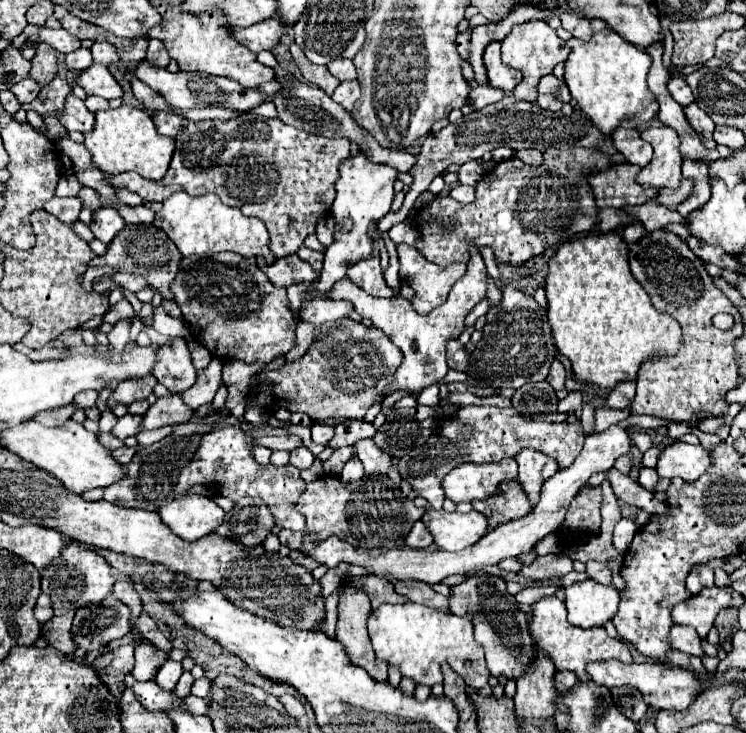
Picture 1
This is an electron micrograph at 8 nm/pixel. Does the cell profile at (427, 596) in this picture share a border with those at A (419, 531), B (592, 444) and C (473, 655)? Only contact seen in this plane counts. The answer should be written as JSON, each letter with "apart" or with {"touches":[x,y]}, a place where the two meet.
{"A":"apart","B":{"touches":[413,580]},"C":{"touches":[429,606]}}

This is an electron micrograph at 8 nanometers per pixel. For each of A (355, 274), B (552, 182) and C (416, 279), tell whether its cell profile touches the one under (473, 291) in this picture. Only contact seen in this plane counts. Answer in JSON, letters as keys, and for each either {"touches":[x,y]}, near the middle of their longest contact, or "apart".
{"A":{"touches":[370,293]},"B":{"touches":[468,249]},"C":{"touches":[444,301]}}

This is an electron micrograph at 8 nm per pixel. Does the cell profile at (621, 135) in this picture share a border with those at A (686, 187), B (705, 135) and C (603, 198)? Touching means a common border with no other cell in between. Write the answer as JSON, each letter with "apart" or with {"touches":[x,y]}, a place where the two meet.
{"A":"apart","B":"apart","C":{"touches":[634,164]}}

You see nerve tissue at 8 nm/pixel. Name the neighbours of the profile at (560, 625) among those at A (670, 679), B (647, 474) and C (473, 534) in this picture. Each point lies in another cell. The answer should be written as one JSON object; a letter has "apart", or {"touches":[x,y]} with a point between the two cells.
{"A":{"touches":[604,660]},"B":"apart","C":"apart"}

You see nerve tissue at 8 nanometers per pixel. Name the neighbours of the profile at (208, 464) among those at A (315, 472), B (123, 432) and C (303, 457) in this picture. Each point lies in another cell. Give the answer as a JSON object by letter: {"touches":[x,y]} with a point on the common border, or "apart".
{"A":{"touches":[302,478]},"B":"apart","C":{"touches":[294,466]}}

